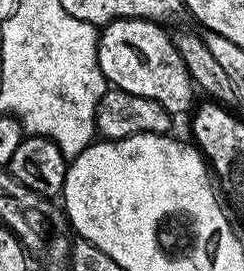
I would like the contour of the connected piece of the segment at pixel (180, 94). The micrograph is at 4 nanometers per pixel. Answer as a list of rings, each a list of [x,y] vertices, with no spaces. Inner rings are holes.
[[[112,20],[104,25],[98,35],[99,70],[112,87],[151,98],[170,114],[188,113],[194,107],[195,85],[179,58],[170,33],[161,28],[164,27],[156,20]]]

